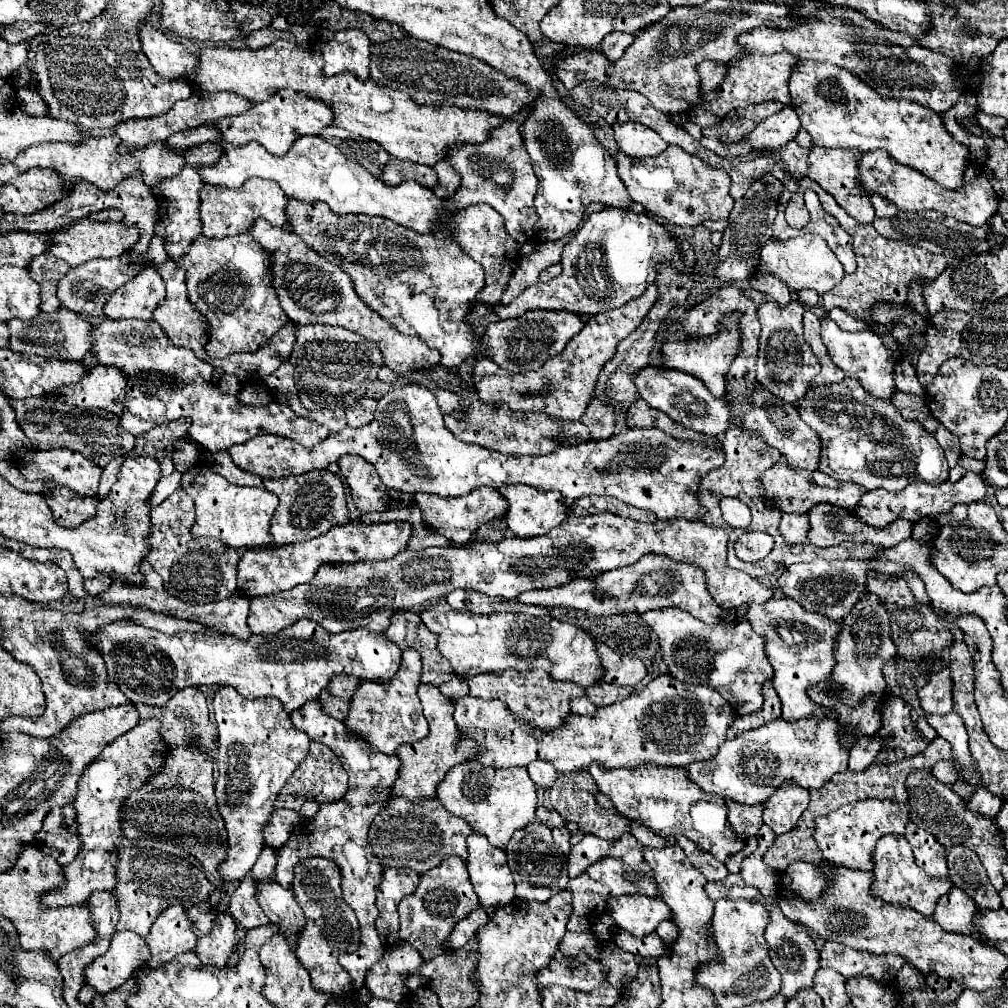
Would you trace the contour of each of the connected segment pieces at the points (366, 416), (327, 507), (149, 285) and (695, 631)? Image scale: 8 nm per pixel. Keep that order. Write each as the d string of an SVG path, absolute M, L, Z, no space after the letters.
M371 397L359 399L355 405L351 405L351 407L345 409L345 413L347 413L347 423L349 423L351 427L363 427L363 425L369 425L369 423L373 421L375 405L377 405L377 401L371 399Z
M221 451L221 453L215 455L215 463L211 465L211 469L215 469L219 475L223 475L233 485L261 487L261 489L273 491L279 497L281 507L277 509L275 517L271 519L271 535L275 539L275 545L309 541L313 537L327 533L335 525L345 525L347 521L351 521L349 511L347 511L347 499L345 499L343 483L339 479L339 475L335 475L327 469L303 473L303 475L297 475L297 477L266 479L237 469L237 465L233 463L233 459L229 457L227 451Z
M145 267L129 285L119 287L105 305L109 319L153 319L153 309L165 299L165 283L153 267Z
M677 607L639 615L657 633L663 659L669 667L669 673L673 673L677 681L713 687L733 705L737 715L751 715L761 709L761 687L767 681L773 681L773 667L765 657L763 637L759 637L745 619L707 625Z

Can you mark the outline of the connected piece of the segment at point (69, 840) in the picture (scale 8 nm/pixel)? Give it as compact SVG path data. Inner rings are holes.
M73 805L53 809L45 821L41 831L35 837L35 845L45 853L57 859L61 865L69 865L81 847L77 835L77 813Z

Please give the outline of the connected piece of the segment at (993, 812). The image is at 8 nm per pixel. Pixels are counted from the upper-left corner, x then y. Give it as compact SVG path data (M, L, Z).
M977 789L965 805L971 813L981 813L983 817L997 817L1003 801L997 795L987 793L987 789Z

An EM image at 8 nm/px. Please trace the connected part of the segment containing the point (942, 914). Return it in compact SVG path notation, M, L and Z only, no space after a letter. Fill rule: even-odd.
M953 887L947 895L939 897L937 909L933 919L941 925L941 929L959 933L959 935L973 935L973 917L977 907L973 899L969 899L959 887Z

